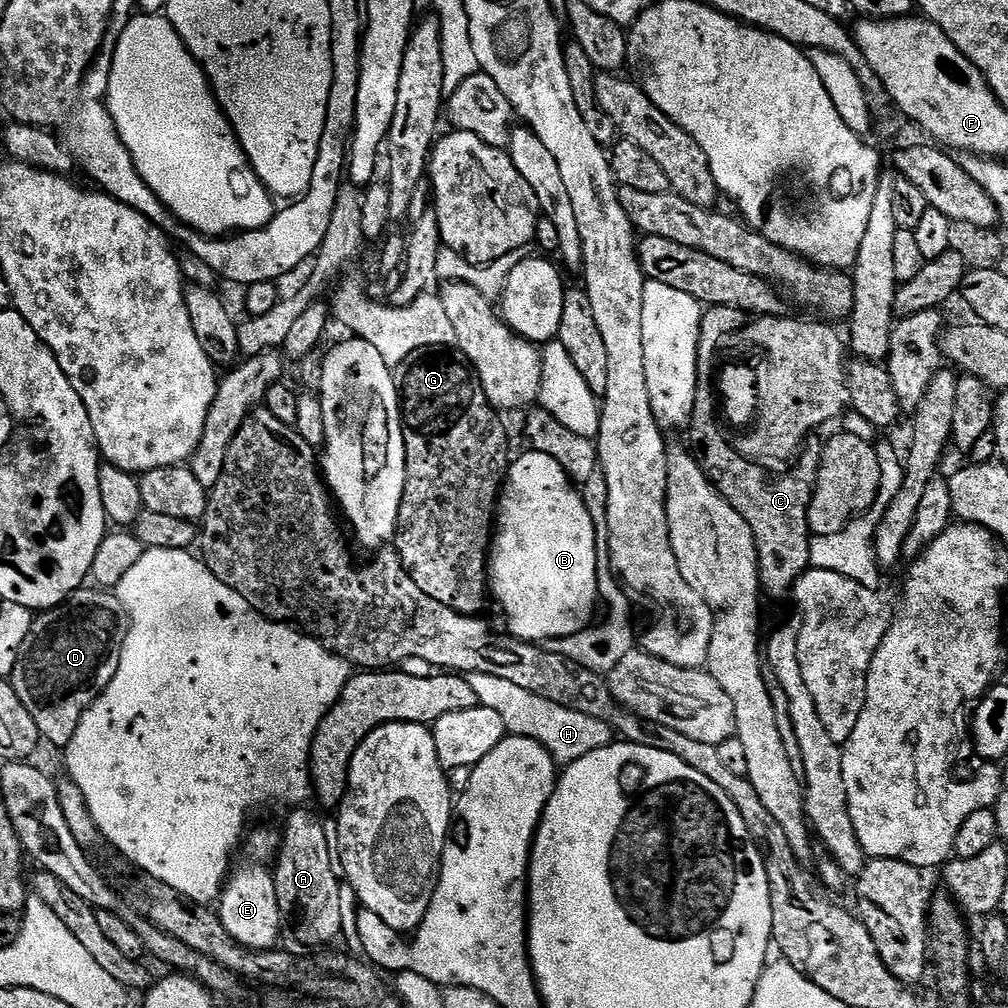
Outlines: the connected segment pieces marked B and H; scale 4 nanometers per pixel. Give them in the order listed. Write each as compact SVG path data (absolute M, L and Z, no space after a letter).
M524 450L520 457L513 459L508 466L508 475L504 477L504 482L498 497L498 511L494 516L494 539L490 545L490 563L486 569L490 577L490 592L496 595L496 600L500 603L500 608L504 611L504 624L507 635L517 636L519 640L530 640L533 642L545 642L552 639L562 639L564 636L578 634L587 626L593 623L596 608L598 610L599 588L598 588L598 568L596 566L596 530L594 522L583 504L583 498L578 491L577 485L572 483L562 466L550 458L550 454L542 454L531 450Z
M477 672L469 673L467 677L474 694L479 698L479 705L501 714L504 729L509 735L529 736L530 739L536 740L547 749L557 765L570 765L578 758L613 743L614 730L602 719L590 718L589 715L569 710L558 703L550 702L549 699L531 694L506 678Z

